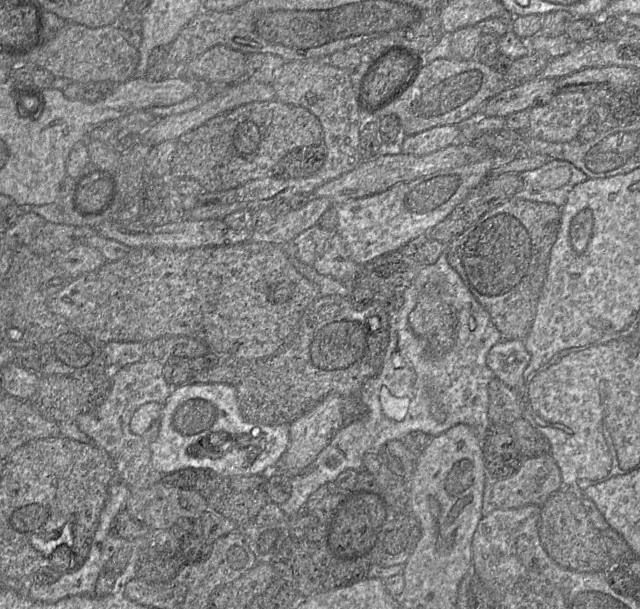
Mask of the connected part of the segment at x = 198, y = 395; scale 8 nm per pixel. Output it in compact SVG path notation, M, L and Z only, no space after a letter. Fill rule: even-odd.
M189 382L172 388L167 401L160 405L150 402L140 406L130 421L130 430L143 435L159 420L159 435L151 444L151 465L157 474L169 474L184 469L212 470L222 478L266 475L278 471L278 464L289 442L290 424L267 426L242 419L237 391L232 384ZM225 432L225 441L218 448L209 445L209 435Z

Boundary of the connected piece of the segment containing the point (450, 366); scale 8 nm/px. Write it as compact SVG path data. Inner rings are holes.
M445 245L438 260L433 265L422 267L410 286L404 290L400 308L389 312L389 341L381 369L363 384L358 395L366 413L351 424L342 426L316 459L292 476L290 497L280 505L287 517L306 507L314 492L324 484L335 482L343 471L364 469L365 454L381 452L388 441L402 440L413 431L421 431L434 437L454 425L467 424L475 430L482 443L490 424L488 384L494 378L486 359L489 350L502 341L501 333L471 292L466 292L464 309L455 311L458 318L456 340L444 354L433 354L427 342L414 333L408 319L429 276L448 271L449 266ZM432 404L437 404L444 411L446 419L443 422L437 421L431 414Z

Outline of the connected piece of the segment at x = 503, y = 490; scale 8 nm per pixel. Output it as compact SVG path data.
M550 453L525 459L515 474L497 481L492 489L492 502L498 509L515 509L534 504L542 507L547 499L562 488L560 470Z

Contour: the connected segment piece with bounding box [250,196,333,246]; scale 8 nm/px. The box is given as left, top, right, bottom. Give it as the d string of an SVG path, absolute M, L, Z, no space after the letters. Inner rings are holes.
M311 197L300 209L290 210L271 222L252 229L250 241L287 246L300 233L317 225L323 213L333 205L325 197Z

